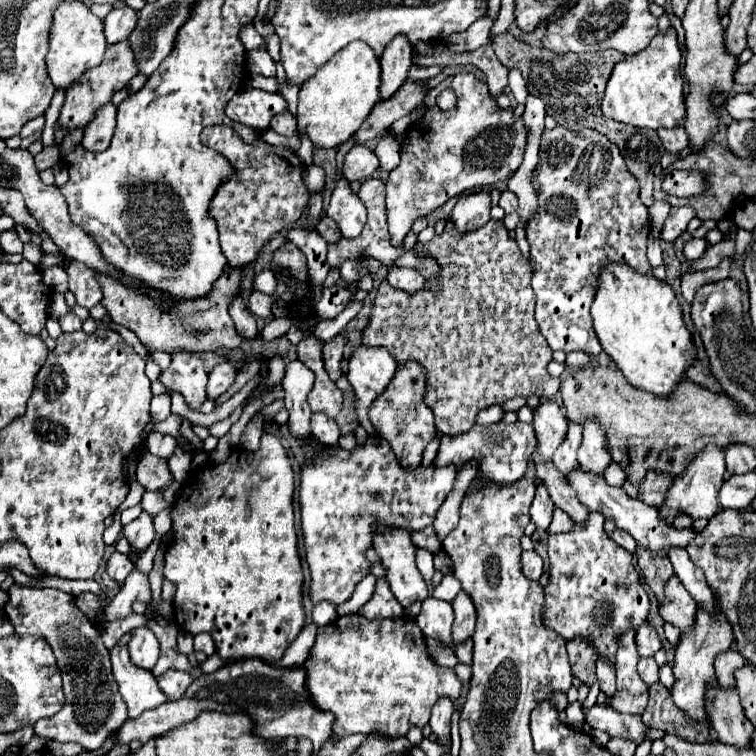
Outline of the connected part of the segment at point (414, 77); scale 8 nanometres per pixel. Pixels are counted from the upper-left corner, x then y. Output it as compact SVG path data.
M412 65L408 72L408 76L406 81L417 81L428 79L430 77L436 76L440 72L441 68L438 66L433 67L418 67L416 65Z

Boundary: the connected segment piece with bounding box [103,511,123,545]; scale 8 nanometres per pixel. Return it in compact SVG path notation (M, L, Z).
M117 511L117 513L114 514L114 521L112 525L105 529L103 534L103 540L106 544L111 545L115 541L117 541L118 536L120 532L122 531L122 524L121 524L121 513Z

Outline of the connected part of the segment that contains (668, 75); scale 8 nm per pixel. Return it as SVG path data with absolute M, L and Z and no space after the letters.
M671 27L667 33L657 33L641 53L631 55L615 65L601 103L603 115L625 125L655 131L661 127L673 129L677 125L685 125L683 77L679 73L679 67L681 49L677 43L677 33Z

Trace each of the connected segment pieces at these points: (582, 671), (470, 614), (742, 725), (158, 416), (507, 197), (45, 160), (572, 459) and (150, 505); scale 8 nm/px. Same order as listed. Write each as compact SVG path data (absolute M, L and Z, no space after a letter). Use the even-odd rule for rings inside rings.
M573 639L567 643L567 653L569 653L569 663L571 671L575 677L579 677L587 687L591 687L597 677L595 677L595 661L597 653L593 647L583 643L581 639Z
M463 591L453 599L451 605L453 605L453 611L455 611L455 621L453 621L453 627L451 627L451 641L441 643L441 647L455 653L457 647L461 643L465 643L475 631L475 605L473 605L471 597Z
M719 687L709 689L707 715L721 743L733 745L737 749L753 749L751 739L753 739L755 727L745 717L737 691L723 691Z
M166 394L154 396L151 401L150 411L152 414L152 421L145 426L145 433L148 433L155 423L161 422L171 415L170 397Z
M503 191L501 199L499 199L499 207L505 209L505 213L513 213L517 209L517 197L511 191Z
M59 146L44 147L41 153L34 157L34 161L38 172L53 167L56 162L60 161Z
M569 423L567 437L559 445L559 449L553 455L555 467L567 475L573 467L577 467L577 447L581 443L581 425L579 423Z
M159 493L159 495L143 495L141 507L143 507L143 511L147 511L151 517L155 517L155 515L157 515L159 511L163 511L167 505L163 503L161 493Z

